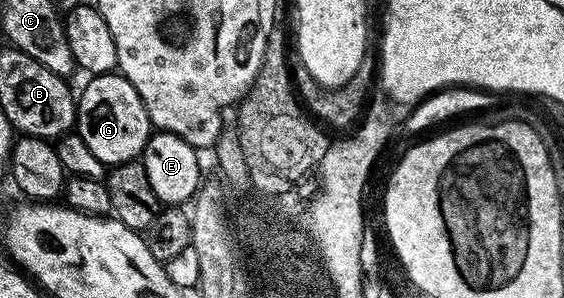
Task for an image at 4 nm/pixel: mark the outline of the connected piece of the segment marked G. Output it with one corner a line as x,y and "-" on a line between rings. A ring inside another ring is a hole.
120,72
98,74
88,81
81,94
79,90
76,99
75,132
106,167
112,168
140,159
151,133
151,123
139,92
135,92
135,88

